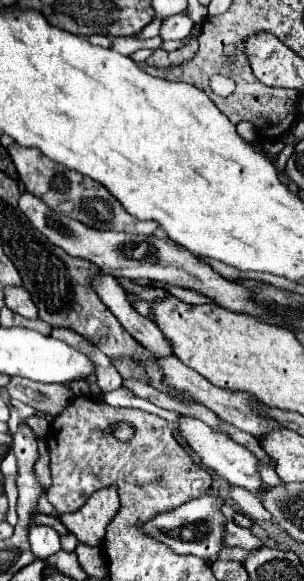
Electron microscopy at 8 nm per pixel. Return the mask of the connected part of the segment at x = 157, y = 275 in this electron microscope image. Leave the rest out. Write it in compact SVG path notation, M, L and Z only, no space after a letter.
M24 191L18 201L18 209L29 217L29 221L57 247L67 251L73 257L87 259L95 263L99 269L103 269L107 275L113 275L117 279L151 279L155 283L171 283L187 289L201 291L203 295L215 299L217 305L235 311L235 313L249 313L249 315L267 315L251 301L251 291L245 291L243 287L235 283L227 283L217 271L213 271L207 263L201 263L199 257L185 247L179 247L175 241L163 241L155 239L151 235L133 235L133 233L115 233L115 231L99 231L91 229L67 215L59 215L51 211L41 199Z

